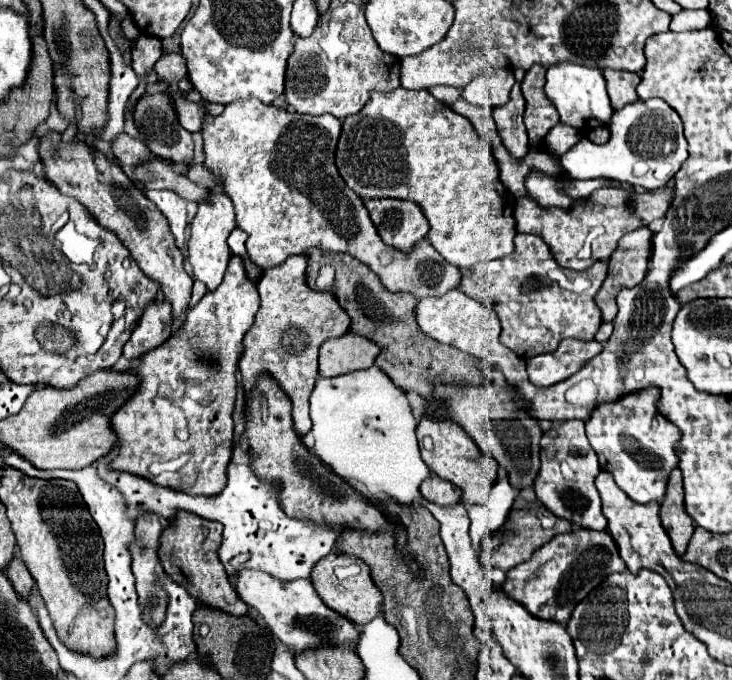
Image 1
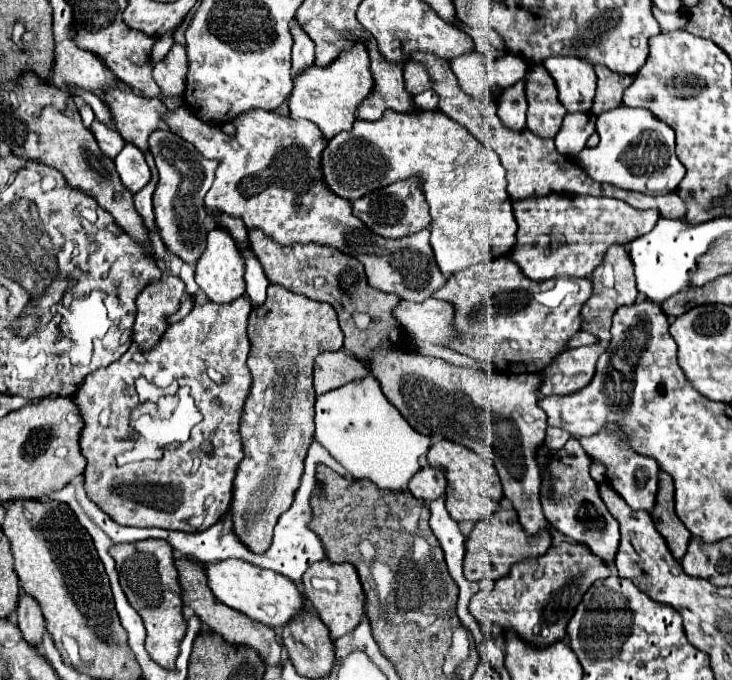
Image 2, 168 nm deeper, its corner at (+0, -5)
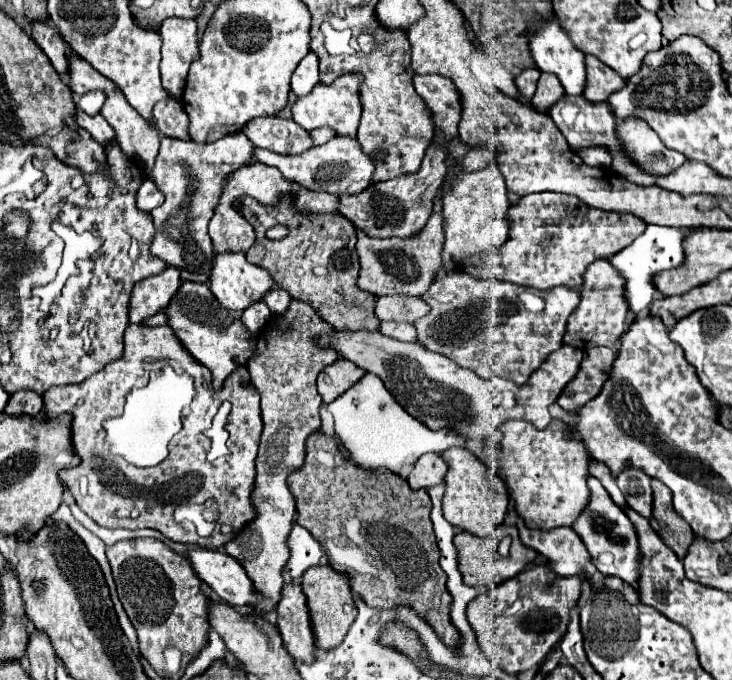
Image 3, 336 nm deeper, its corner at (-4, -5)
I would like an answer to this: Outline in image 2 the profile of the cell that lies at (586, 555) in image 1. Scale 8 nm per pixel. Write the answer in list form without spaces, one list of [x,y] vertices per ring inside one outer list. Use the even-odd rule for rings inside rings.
[[[562,541],[536,559],[524,559],[512,565],[508,577],[496,581],[490,595],[484,597],[484,591],[478,591],[470,601],[470,613],[484,623],[486,635],[490,633],[492,625],[498,625],[502,631],[516,631],[532,645],[550,645],[566,635],[566,625],[592,583],[606,579],[610,573],[612,567],[604,565],[604,561],[600,561],[600,557],[594,553],[588,553],[584,545]]]

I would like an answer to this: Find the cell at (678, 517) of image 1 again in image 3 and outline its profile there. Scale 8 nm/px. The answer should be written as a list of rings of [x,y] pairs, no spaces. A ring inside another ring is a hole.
[[[652,479],[652,491],[654,491],[654,507],[650,525],[662,537],[662,541],[678,555],[678,559],[684,559],[694,539],[694,533],[674,511],[670,489],[662,481]]]

